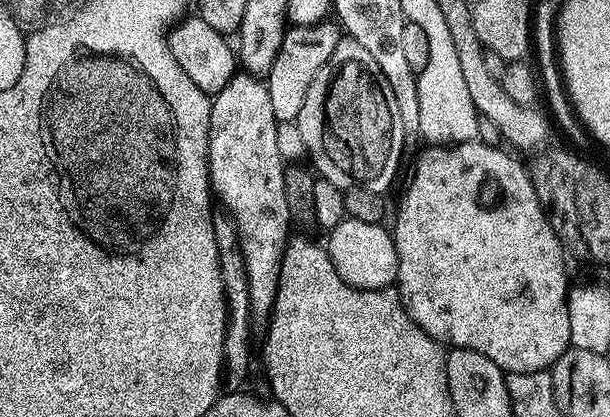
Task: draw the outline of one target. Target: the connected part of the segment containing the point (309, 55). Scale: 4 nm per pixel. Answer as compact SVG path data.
M329 19L318 25L298 25L286 32L279 47L279 55L275 55L275 63L267 78L271 111L275 111L277 122L296 122L299 111L303 111L303 99L307 99L307 87L311 87L315 75L319 75L319 67L323 67L323 63L331 59L331 51L335 51L338 40L338 26Z

